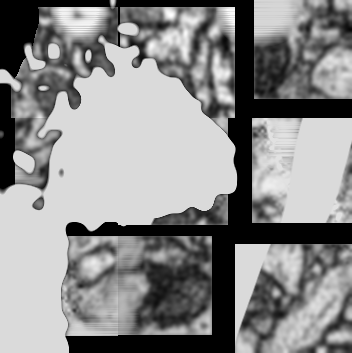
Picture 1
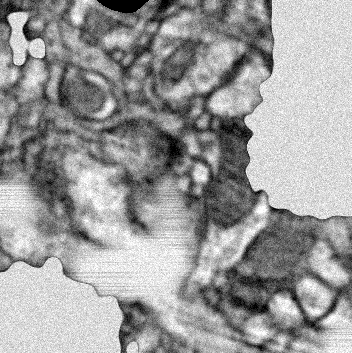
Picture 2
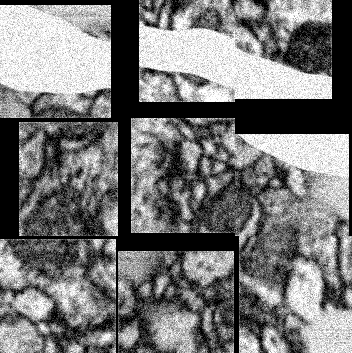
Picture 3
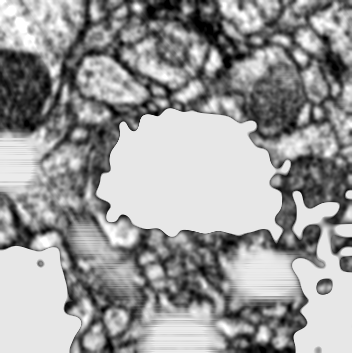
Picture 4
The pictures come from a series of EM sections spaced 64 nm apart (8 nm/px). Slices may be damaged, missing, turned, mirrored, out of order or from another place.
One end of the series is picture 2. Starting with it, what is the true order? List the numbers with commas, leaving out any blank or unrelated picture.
2, 1, 3, 4

